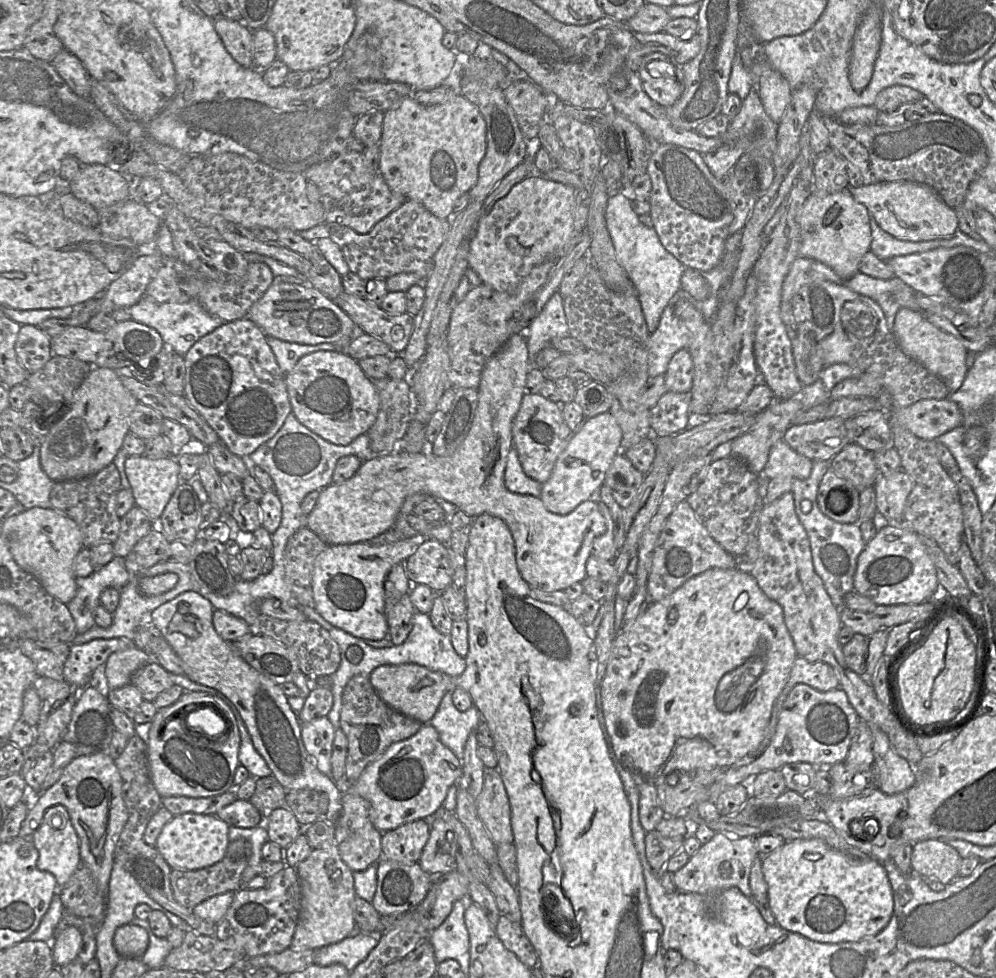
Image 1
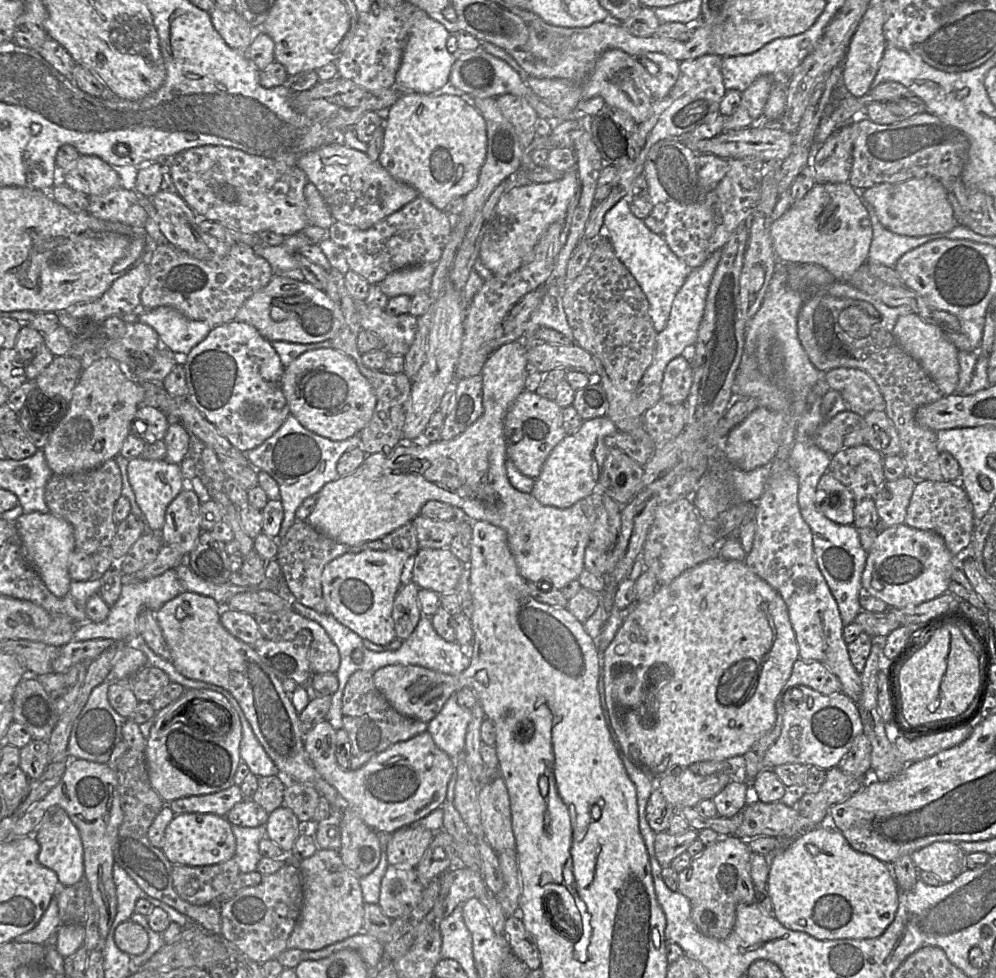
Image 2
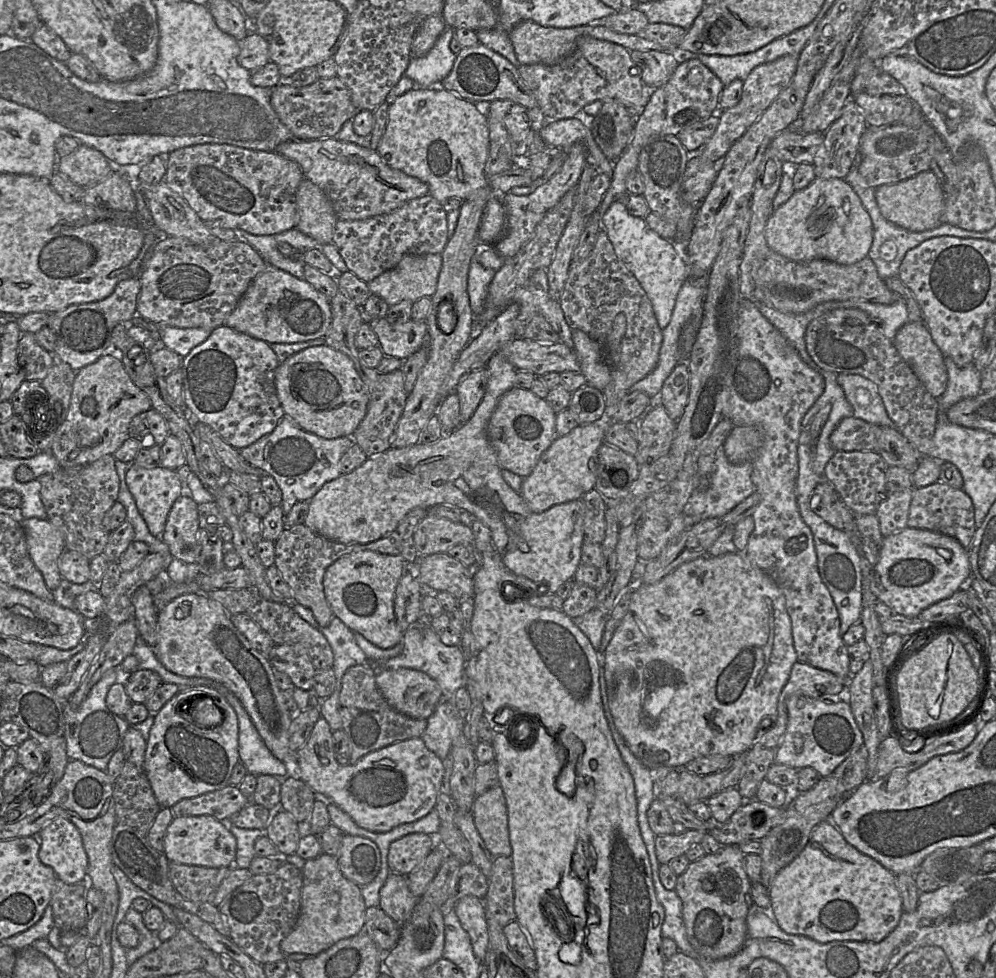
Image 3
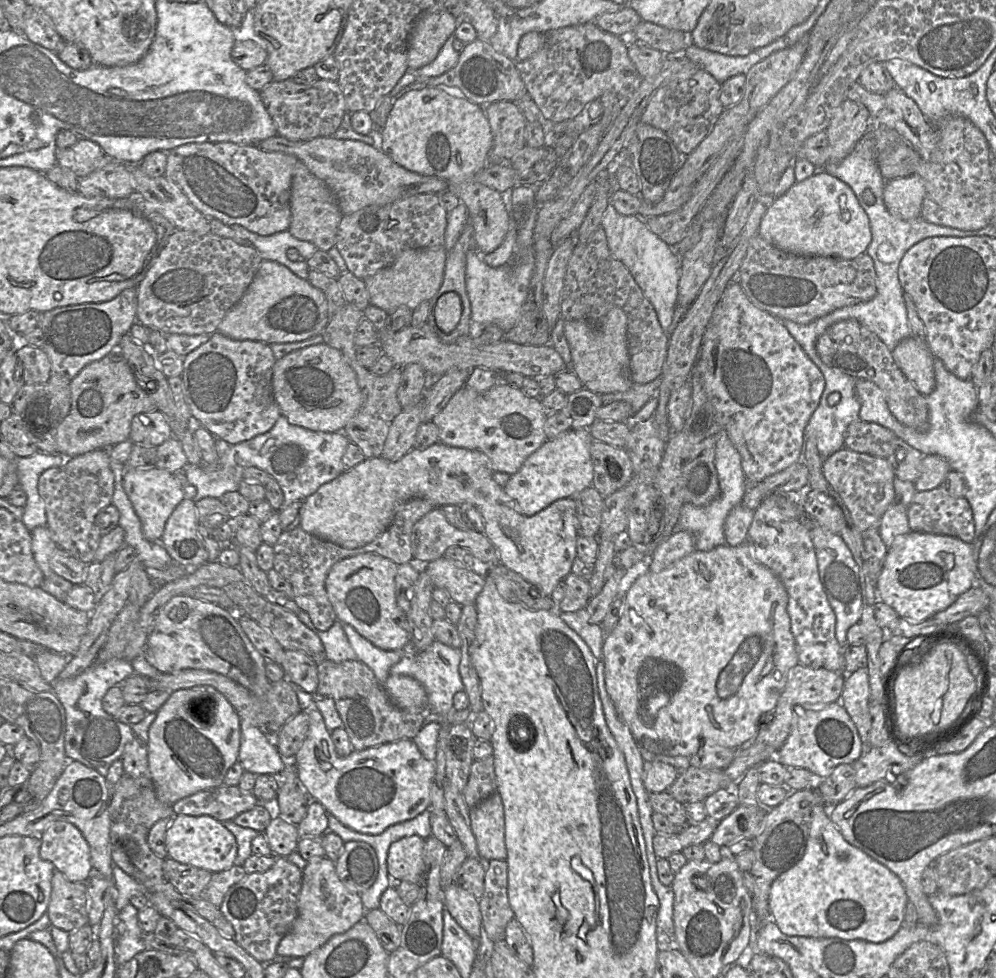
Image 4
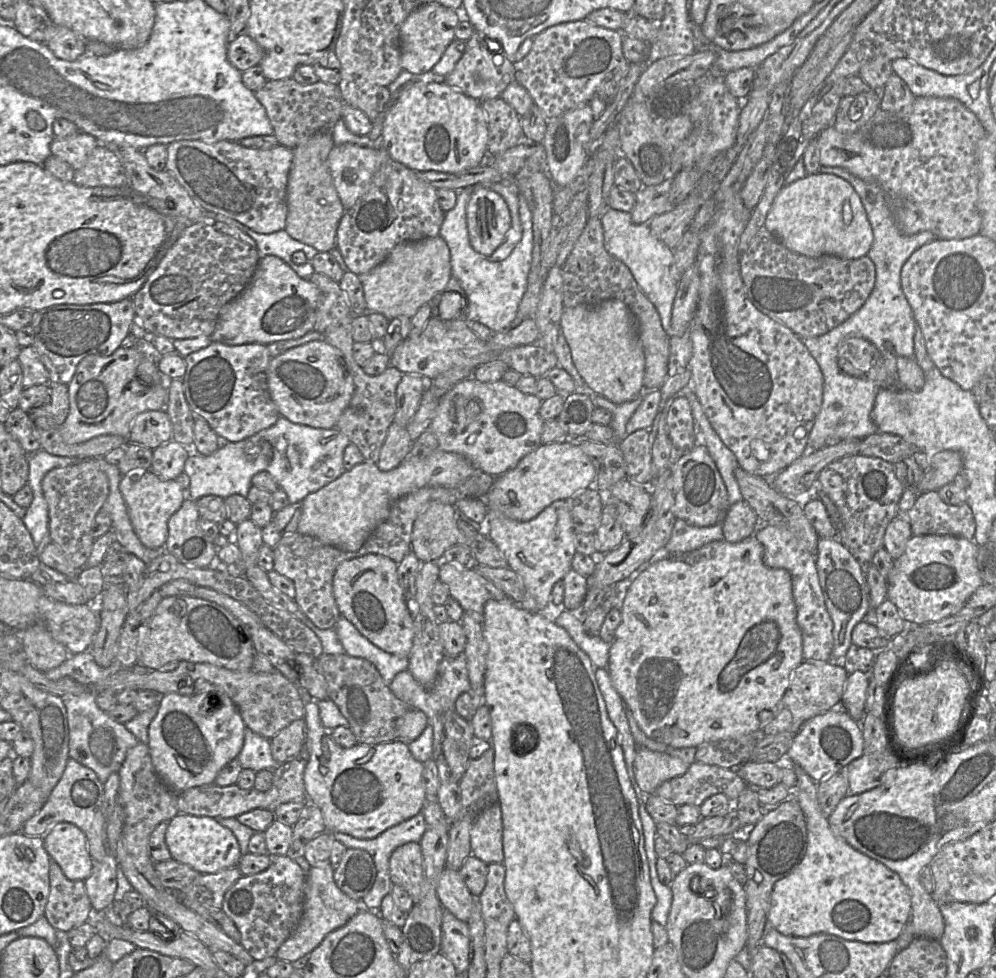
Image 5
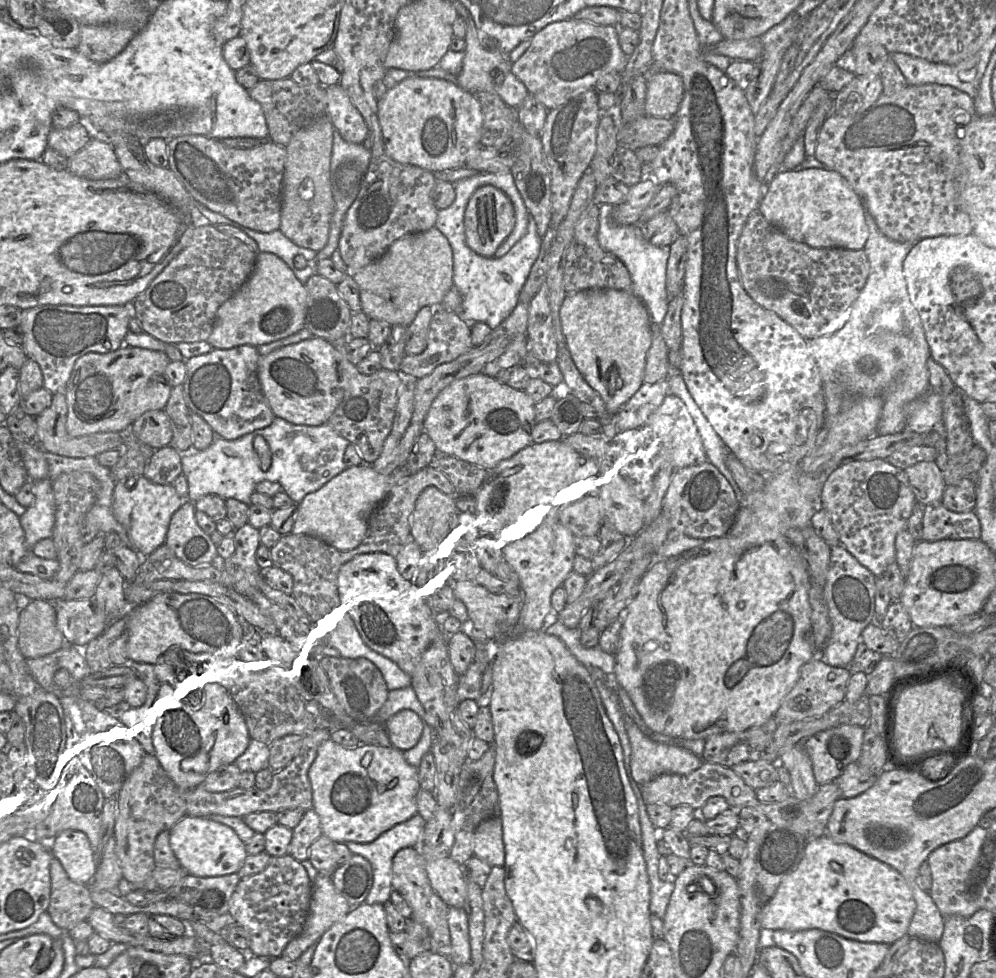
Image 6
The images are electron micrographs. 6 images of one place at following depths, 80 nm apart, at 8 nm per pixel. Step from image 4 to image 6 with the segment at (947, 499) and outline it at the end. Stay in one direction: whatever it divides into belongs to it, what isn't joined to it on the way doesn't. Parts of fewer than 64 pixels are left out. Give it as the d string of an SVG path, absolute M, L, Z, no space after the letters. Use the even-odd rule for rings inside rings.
M941 502L923 506L921 540L979 539L980 524L973 512L952 512Z

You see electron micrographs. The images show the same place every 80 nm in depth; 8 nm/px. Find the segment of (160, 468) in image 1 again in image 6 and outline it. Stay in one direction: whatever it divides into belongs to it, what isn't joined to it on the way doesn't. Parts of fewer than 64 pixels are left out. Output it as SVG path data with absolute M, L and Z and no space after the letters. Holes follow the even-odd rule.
M140 476L133 488L126 487L127 478L116 483L112 497L112 513L115 519L125 528L132 548L142 557L153 553L165 544L167 532L173 514L186 499L180 498L172 484L160 485Z

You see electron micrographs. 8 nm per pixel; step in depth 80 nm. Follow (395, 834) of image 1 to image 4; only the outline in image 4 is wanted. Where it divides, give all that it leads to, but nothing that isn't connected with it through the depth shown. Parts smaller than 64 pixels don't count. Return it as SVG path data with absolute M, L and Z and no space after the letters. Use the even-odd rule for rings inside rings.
M414 835L404 837L390 845L387 869L393 882L408 881L421 884L425 840Z

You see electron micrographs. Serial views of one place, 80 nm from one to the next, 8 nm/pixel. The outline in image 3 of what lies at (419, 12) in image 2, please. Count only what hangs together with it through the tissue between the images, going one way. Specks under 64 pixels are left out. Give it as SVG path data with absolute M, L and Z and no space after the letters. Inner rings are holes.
M446 28L424 57L411 58L404 76L412 79L421 88L440 86L441 81L451 72L457 58L450 49L454 33L454 29Z

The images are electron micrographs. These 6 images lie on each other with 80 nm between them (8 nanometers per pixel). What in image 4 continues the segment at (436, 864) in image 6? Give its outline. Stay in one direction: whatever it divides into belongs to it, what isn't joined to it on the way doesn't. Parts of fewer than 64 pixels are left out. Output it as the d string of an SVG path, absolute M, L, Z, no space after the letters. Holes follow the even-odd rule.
M451 883L443 889L443 901L456 922L477 941L482 934L479 899L456 883Z

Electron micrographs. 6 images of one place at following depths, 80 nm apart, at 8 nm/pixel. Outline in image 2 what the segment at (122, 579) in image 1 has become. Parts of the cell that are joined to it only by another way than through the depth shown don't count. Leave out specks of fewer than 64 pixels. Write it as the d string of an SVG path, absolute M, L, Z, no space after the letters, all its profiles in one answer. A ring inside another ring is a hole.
M101 577L86 581L71 581L66 595L61 599L66 613L75 621L76 627L88 621L86 602L94 594L99 593Z

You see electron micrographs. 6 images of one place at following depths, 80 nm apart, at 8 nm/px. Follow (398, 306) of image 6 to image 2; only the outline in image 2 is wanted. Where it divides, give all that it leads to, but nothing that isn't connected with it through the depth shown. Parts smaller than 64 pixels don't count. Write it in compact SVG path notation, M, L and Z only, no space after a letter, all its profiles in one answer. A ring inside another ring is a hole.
M426 263L396 270L378 283L388 298L399 295L413 297L419 291L428 291L436 269L435 263Z

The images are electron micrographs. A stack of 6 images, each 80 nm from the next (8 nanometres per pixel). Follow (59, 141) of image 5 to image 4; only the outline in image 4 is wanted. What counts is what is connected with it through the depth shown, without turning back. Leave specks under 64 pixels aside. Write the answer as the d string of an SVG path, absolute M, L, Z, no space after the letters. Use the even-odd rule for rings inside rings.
M89 139L78 141L64 149L56 147L57 164L70 169L78 178L87 176L105 161L102 148Z

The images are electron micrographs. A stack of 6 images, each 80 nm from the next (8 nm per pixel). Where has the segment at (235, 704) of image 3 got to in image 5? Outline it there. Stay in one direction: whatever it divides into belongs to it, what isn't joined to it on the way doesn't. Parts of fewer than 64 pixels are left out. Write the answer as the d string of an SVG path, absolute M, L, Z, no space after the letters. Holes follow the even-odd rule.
M246 728L244 745L237 757L241 767L258 772L280 765L272 756L270 740Z

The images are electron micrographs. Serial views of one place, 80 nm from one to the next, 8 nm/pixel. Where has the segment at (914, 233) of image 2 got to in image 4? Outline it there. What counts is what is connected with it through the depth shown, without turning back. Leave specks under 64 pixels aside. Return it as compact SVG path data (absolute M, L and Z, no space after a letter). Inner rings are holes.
M919 175L896 178L886 182L883 201L887 210L902 220L921 218L926 189Z

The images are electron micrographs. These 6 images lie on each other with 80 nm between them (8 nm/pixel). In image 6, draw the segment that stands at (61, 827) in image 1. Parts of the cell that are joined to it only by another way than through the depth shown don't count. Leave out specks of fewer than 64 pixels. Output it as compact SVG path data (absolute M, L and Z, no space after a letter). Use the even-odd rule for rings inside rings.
M67 828L48 835L43 841L71 880L86 885L90 882L96 872L97 856L85 833Z

